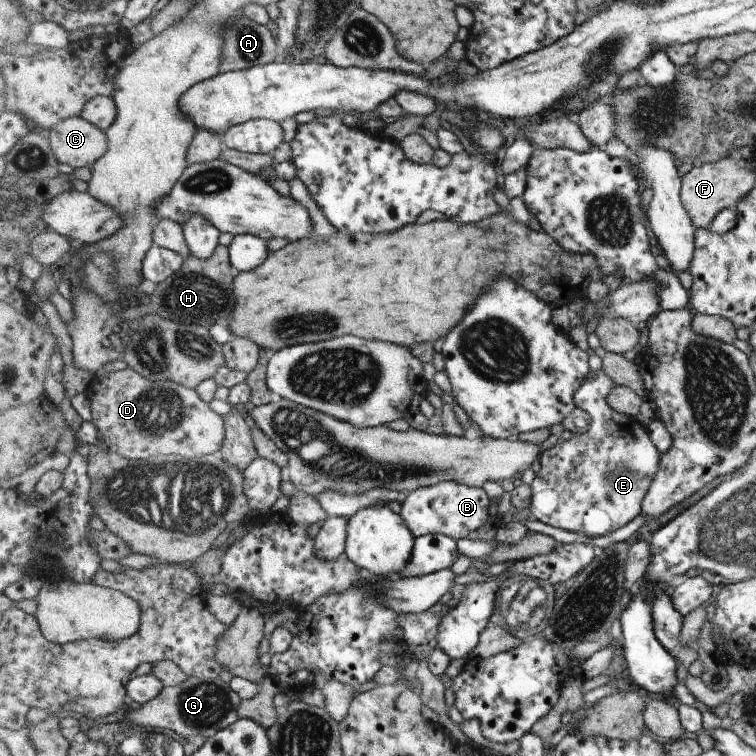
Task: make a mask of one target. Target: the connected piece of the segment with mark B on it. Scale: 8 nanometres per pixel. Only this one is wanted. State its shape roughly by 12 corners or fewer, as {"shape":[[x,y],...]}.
{"shape":[[482,487],[415,489],[400,514],[416,537],[457,541],[489,520]]}

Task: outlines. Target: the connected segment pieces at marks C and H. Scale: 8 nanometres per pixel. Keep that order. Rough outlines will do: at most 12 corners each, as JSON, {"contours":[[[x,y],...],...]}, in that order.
{"contours":[[[81,116],[49,137],[58,161],[91,169],[109,150],[106,131]],[[230,247],[191,254],[147,312],[209,328],[235,308]]]}

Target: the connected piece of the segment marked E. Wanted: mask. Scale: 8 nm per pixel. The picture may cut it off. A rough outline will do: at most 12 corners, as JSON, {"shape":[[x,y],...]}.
{"shape":[[587,376],[592,425],[542,452],[533,519],[597,537],[642,514],[662,454]]}

